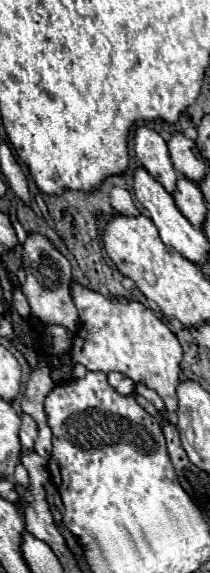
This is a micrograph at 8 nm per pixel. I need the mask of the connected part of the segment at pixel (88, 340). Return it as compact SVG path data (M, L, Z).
M73 286L71 294L75 308L79 310L79 330L71 348L73 360L91 372L121 372L133 382L145 384L161 396L167 412L173 414L177 410L175 390L181 382L179 362L183 358L183 350L175 334L153 314L153 310L135 300L113 302L83 286Z

